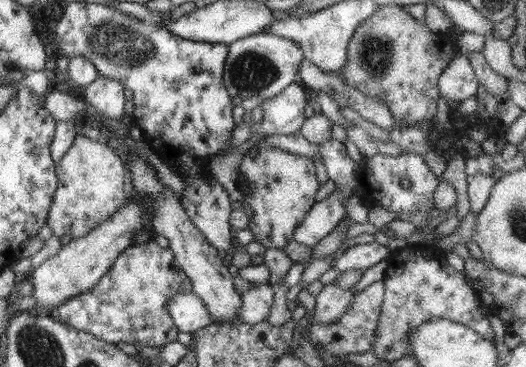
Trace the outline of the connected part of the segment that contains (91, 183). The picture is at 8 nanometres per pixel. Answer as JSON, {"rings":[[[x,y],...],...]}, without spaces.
{"rings":[[[77,134],[72,147],[66,151],[60,162],[55,164],[58,184],[47,217],[47,225],[53,230],[52,234],[64,241],[80,238],[116,214],[116,211],[120,210],[120,207],[124,206],[124,202],[128,200],[124,195],[124,184],[126,184],[124,182],[124,176],[126,176],[124,165],[120,155],[106,142],[95,142],[86,138],[85,135]]]}

